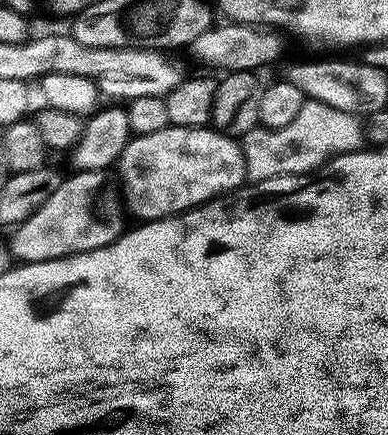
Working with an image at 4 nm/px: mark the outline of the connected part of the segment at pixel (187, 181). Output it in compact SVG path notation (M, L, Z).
M169 124L158 132L133 137L120 153L123 201L140 220L182 214L194 206L235 192L245 185L244 152L239 141L215 128L182 128Z

